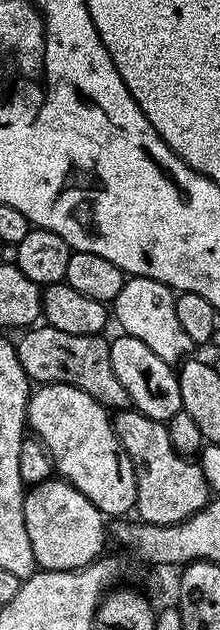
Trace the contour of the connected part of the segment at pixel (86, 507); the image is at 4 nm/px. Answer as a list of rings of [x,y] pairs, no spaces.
[[[60,477],[34,483],[26,490],[23,517],[27,521],[27,537],[31,537],[31,553],[35,553],[40,570],[78,571],[104,552],[106,516]]]

